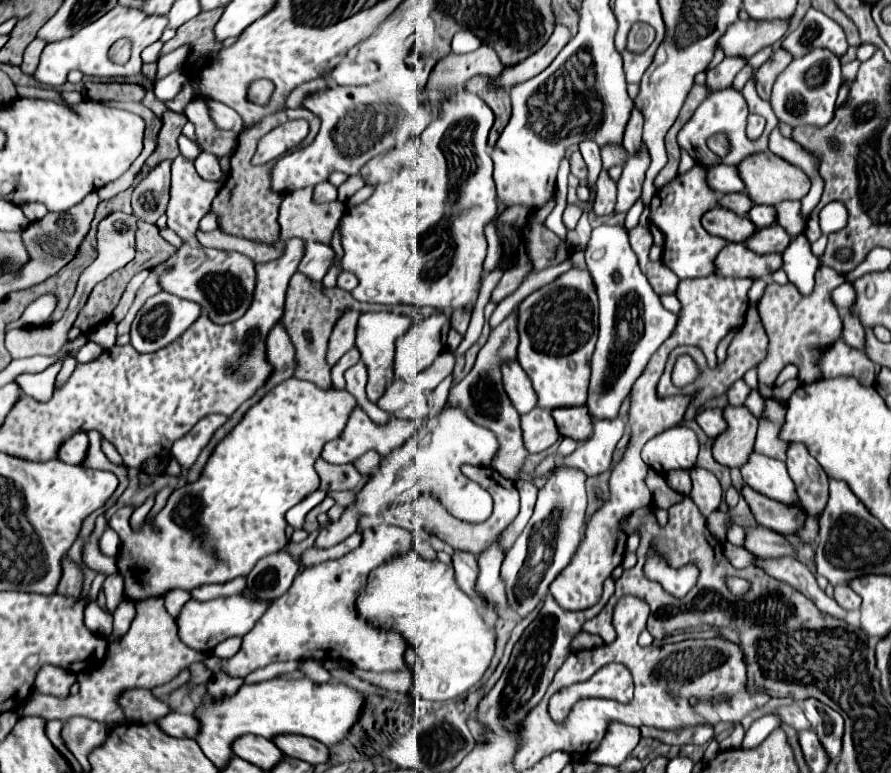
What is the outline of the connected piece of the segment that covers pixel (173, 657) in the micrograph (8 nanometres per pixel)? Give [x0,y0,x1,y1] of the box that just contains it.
[16,598,204,728]

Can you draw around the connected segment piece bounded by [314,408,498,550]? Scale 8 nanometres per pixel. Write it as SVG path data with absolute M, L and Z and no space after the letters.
M446 408L436 416L430 416L424 424L420 424L416 436L408 440L404 446L396 448L386 460L380 462L376 472L366 480L366 484L356 492L358 502L350 506L342 518L334 524L328 524L320 530L314 548L332 548L346 540L350 534L356 532L358 516L362 514L380 514L392 506L402 502L416 500L418 494L430 492L442 500L442 504L452 512L452 516L468 522L484 522L492 514L492 496L482 490L476 482L468 480L462 472L462 464L476 464L476 466L490 466L498 448L498 440L486 428L478 428L460 408Z

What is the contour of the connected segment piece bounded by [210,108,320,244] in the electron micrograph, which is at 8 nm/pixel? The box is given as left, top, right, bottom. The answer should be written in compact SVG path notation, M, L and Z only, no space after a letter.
M306 108L284 110L284 112L278 112L278 114L266 116L264 120L260 120L260 124L256 124L256 128L250 128L248 132L240 134L238 148L236 148L234 156L230 158L230 178L222 184L218 196L214 198L214 202L210 206L210 214L216 214L218 228L224 234L246 238L246 240L252 240L252 242L262 242L262 244L274 244L280 238L280 226L278 226L276 218L278 218L278 208L280 208L280 202L282 202L284 194L274 192L272 184L270 184L272 168L274 168L276 160L266 162L262 166L252 166L250 160L256 154L256 146L258 146L258 142L264 134L268 134L270 130L274 130L276 126L280 126L288 120L298 120L298 118L306 120L310 124L310 134L306 136L304 142L298 144L298 148L302 148L302 146L312 142L312 138L316 136L316 132L320 128L320 118L316 114L312 114L310 110L306 110Z

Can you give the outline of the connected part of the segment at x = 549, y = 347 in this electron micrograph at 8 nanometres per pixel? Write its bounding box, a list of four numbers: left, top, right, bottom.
[518,268,598,410]

